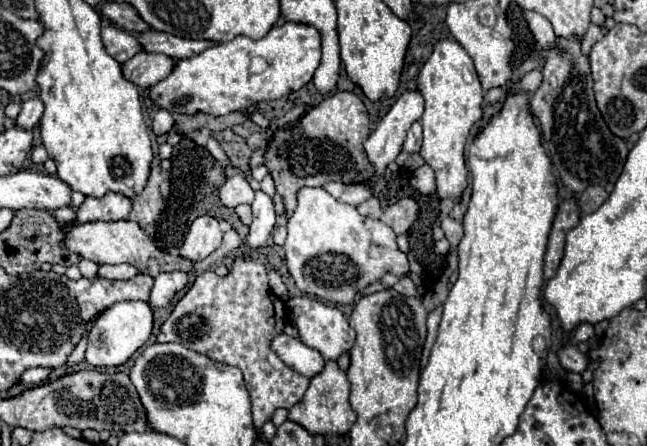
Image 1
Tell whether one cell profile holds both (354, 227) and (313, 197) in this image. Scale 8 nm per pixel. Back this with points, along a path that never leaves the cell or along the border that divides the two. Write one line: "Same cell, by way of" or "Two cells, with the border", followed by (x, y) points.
Same cell, by way of (333, 219)

